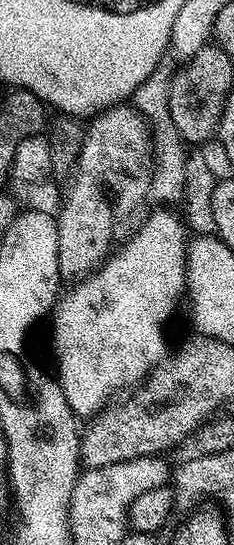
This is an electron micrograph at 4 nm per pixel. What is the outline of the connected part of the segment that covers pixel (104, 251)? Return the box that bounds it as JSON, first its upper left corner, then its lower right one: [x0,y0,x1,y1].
[55,104,153,282]

